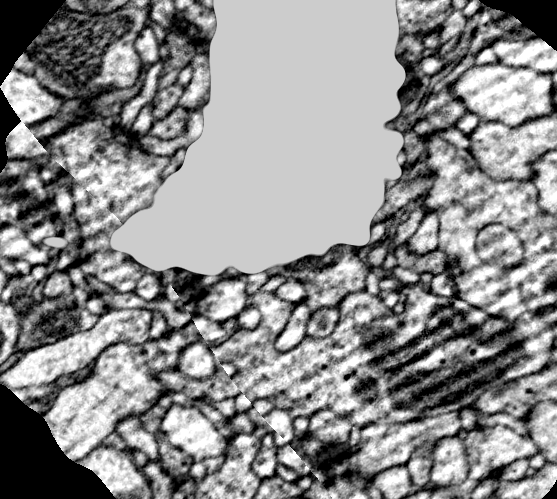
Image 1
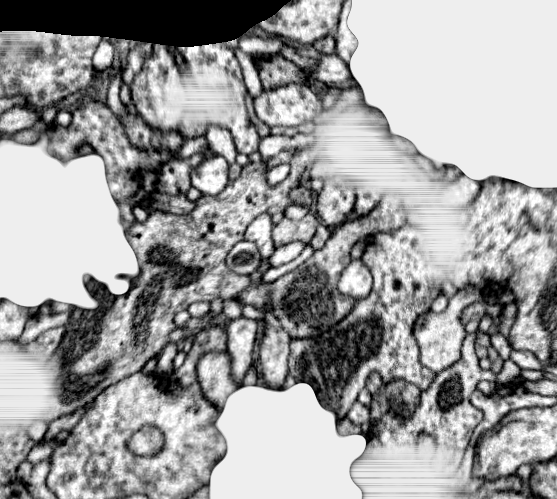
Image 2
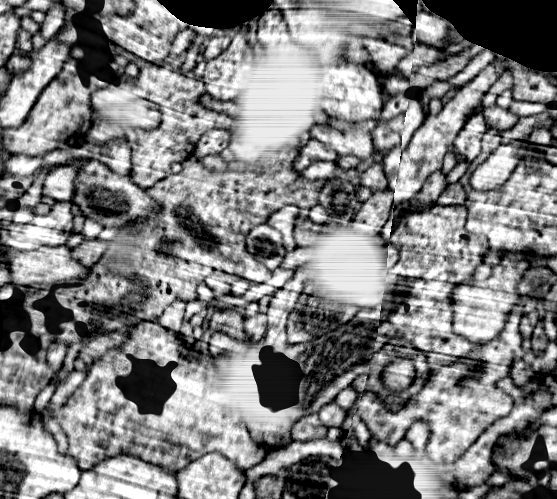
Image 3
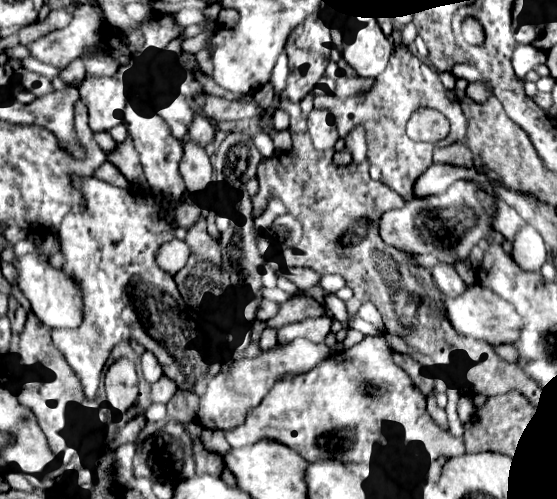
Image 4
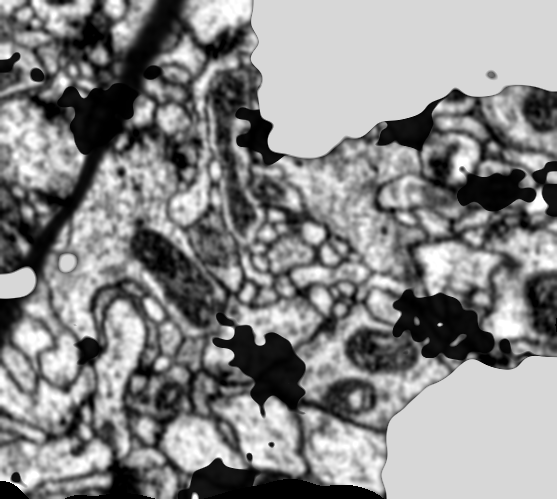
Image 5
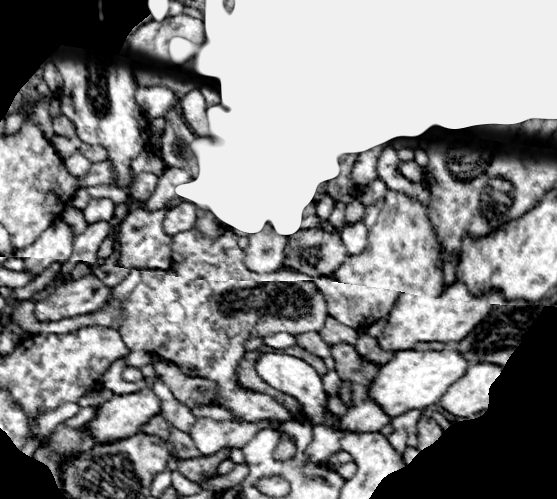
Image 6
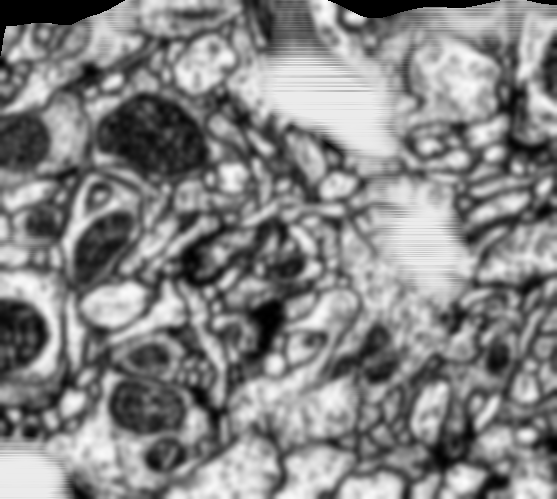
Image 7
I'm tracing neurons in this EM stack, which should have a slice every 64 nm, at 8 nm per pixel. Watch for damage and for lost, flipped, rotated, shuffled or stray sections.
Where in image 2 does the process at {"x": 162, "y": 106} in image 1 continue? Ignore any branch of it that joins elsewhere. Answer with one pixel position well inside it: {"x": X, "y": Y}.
{"x": 484, "y": 339}

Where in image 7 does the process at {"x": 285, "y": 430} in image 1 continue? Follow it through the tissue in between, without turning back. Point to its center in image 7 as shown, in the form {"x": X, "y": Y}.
{"x": 233, "y": 177}

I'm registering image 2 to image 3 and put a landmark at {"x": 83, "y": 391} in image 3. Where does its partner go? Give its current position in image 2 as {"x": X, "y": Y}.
{"x": 66, "y": 453}

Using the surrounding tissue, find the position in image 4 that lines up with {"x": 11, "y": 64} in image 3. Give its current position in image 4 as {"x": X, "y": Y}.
{"x": 556, "y": 121}

